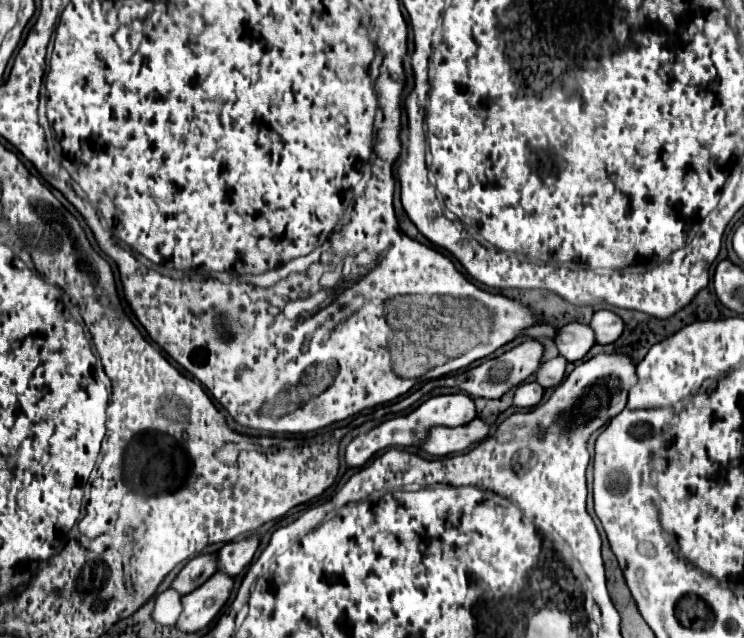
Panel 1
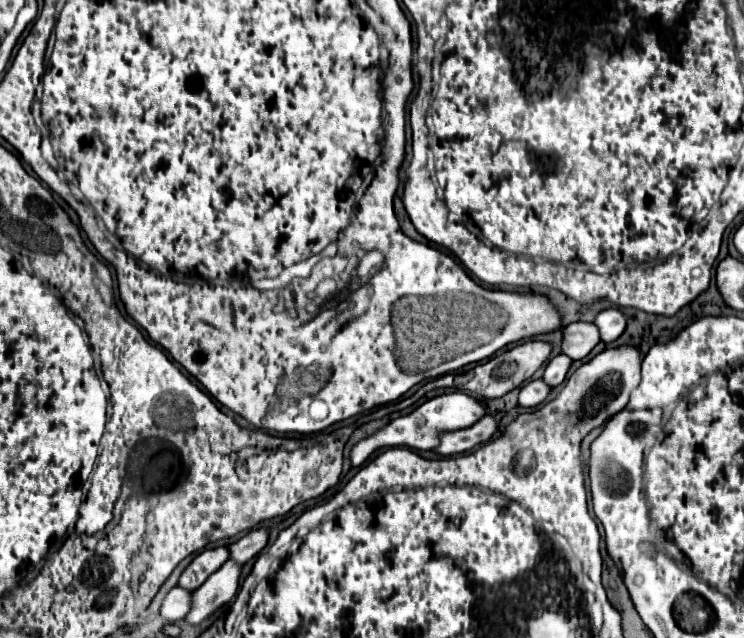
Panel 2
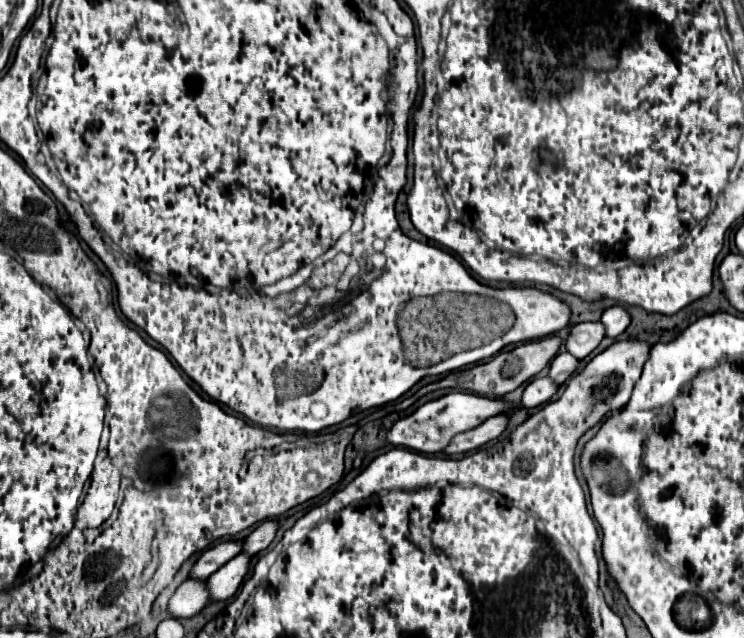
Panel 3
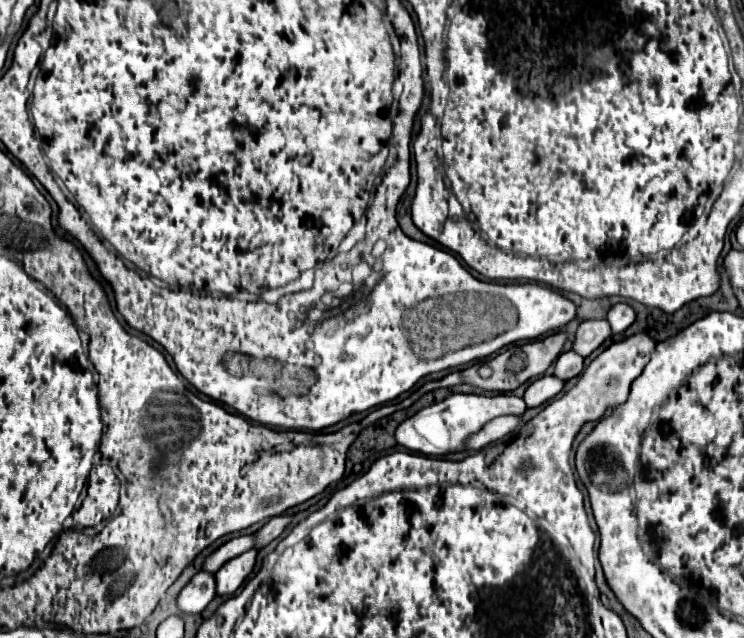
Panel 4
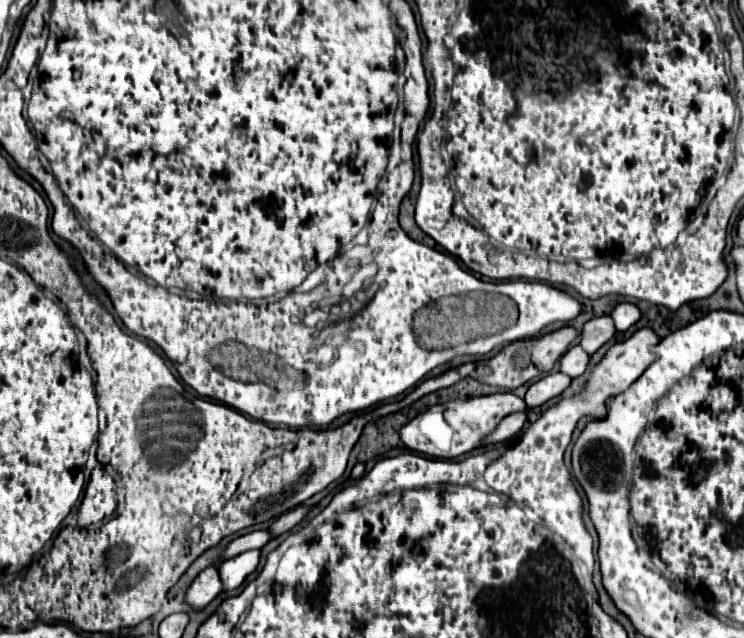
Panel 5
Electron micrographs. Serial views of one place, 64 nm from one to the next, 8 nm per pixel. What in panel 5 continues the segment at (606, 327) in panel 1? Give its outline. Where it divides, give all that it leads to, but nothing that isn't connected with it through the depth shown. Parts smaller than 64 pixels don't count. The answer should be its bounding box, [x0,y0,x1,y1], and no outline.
[612,302,640,332]

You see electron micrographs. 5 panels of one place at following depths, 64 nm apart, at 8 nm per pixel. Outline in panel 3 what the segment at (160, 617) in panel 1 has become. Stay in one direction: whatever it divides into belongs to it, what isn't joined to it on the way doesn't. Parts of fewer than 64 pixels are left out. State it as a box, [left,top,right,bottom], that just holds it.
[170,578,210,618]

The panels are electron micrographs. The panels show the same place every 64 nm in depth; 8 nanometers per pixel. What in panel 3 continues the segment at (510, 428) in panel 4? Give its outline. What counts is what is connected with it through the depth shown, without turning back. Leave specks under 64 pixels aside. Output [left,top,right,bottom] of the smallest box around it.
[446,414,510,454]

